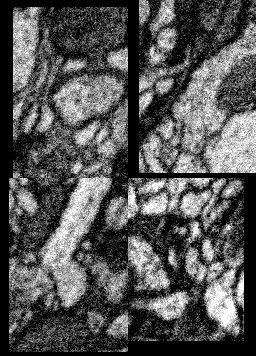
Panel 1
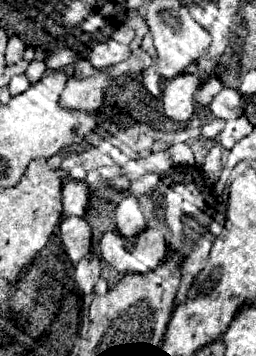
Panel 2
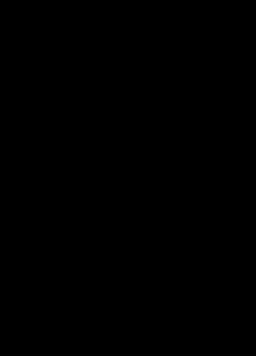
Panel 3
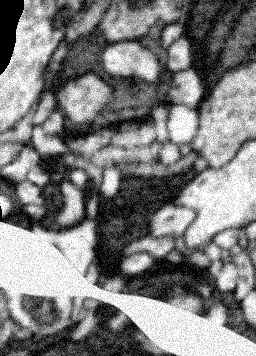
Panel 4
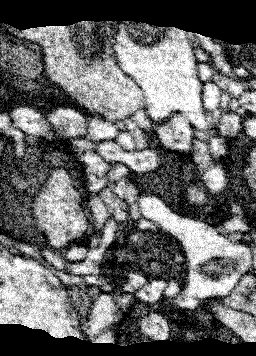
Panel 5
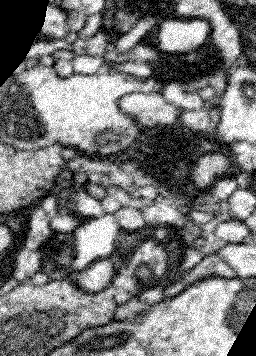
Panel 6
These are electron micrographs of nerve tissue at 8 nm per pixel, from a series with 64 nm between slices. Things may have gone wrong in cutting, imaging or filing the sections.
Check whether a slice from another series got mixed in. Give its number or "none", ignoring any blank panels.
none

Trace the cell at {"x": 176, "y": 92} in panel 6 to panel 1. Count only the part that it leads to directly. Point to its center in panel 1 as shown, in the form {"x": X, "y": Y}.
{"x": 128, "y": 208}

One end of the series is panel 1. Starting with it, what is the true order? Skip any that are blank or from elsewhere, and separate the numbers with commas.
1, 5, 4, 2, 6

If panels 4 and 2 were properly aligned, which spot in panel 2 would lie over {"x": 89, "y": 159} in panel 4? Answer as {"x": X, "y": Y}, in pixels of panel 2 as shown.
{"x": 167, "y": 147}

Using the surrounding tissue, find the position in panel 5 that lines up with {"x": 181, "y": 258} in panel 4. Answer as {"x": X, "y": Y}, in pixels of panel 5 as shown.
{"x": 225, "y": 143}

